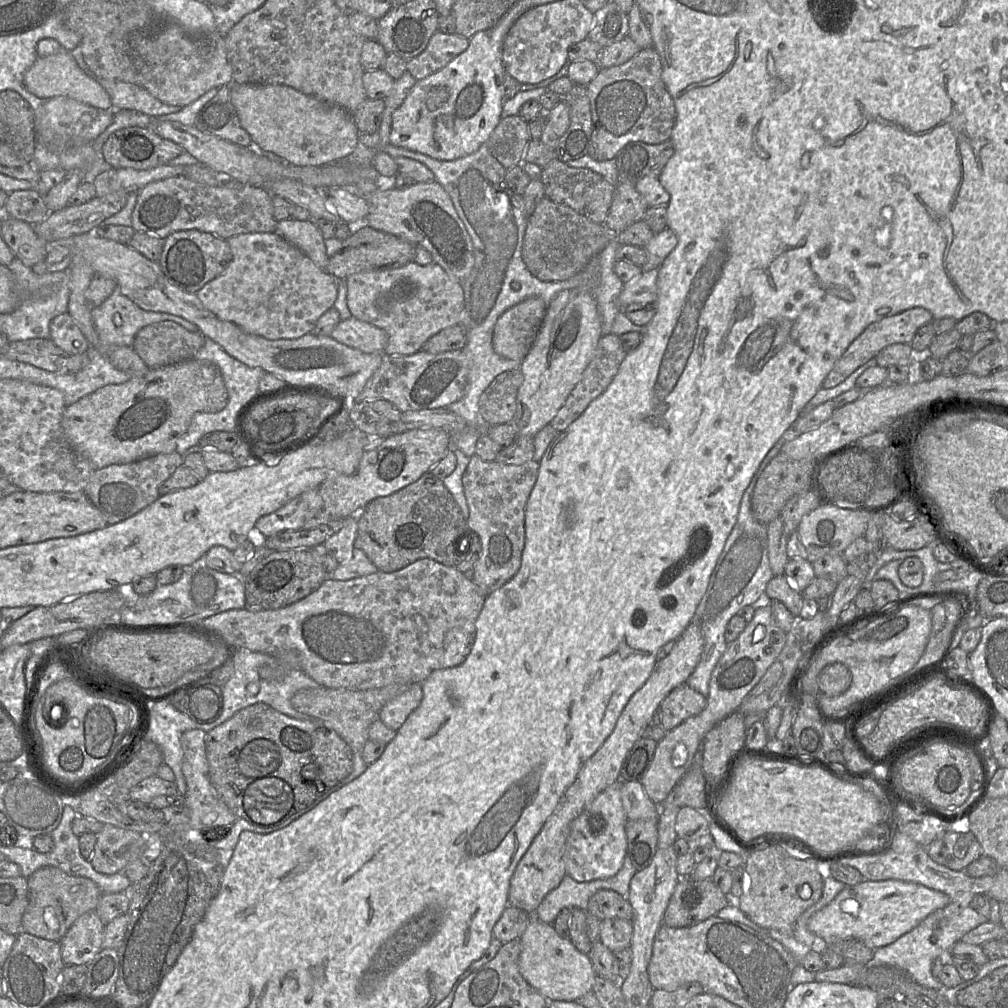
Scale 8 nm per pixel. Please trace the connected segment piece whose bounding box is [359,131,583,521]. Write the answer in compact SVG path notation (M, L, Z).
M378 131L373 134L359 135L359 144L376 148L393 158L404 157L415 160L431 170L435 175L435 181L450 196L474 247L474 267L468 278L462 282L464 308L459 323L467 334L467 343L462 349L467 356L467 384L463 397L447 407L464 418L470 430L458 433L452 446L457 458L457 466L443 480L467 521L469 508L464 494L463 474L469 465L470 458L475 454L477 440L486 433L486 424L482 424L479 412L480 397L499 374L521 367L521 361L507 359L495 353L492 339L496 322L509 308L531 297L540 297L549 305L560 291L579 287L582 284L583 275L576 274L562 281L541 281L528 270L522 258L522 247L530 216L526 215L523 196L515 194L508 187L507 170L491 155L488 141L470 155L453 161L441 161L390 143L378 148L379 140Z

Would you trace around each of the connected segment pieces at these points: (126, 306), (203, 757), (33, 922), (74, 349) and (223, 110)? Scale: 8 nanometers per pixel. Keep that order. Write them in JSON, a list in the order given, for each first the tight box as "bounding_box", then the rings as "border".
[{"bounding_box":[92,286,199,347],"border":[[[118,286],[98,307],[92,310],[92,320],[100,339],[108,344],[131,347],[143,327],[157,322],[172,321],[190,332],[199,329],[180,316],[141,309],[121,293]]]},{"bounding_box":[181,729,237,840],"border":[[[192,729],[185,731],[181,737],[181,746],[183,749],[182,773],[187,785],[184,795],[184,805],[189,811],[189,828],[203,832],[215,829],[212,832],[218,833],[214,836],[217,836],[218,840],[222,840],[229,834],[230,827],[237,817],[220,800],[210,782],[205,736],[206,732],[203,730]]]},{"bounding_box":[22,866,102,941],"border":[[[53,866],[37,869],[28,878],[29,904],[22,917],[22,930],[39,938],[60,941],[73,923],[83,914],[94,911],[102,895],[98,885],[85,877],[71,876]]]},{"bounding_box":[49,312,89,354],"border":[[[68,312],[52,320],[49,339],[57,347],[70,354],[83,354],[89,348],[85,336]]]},{"bounding_box":[194,85,252,147],"border":[[[230,85],[220,87],[215,97],[203,106],[194,126],[223,140],[243,147],[251,147],[252,139],[241,126],[232,104]]]}]

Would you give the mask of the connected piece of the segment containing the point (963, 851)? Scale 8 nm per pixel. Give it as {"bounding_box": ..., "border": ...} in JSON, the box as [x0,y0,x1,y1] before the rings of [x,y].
{"bounding_box":[926,831,982,871],"border":[[[947,831],[937,836],[926,849],[932,860],[954,871],[965,870],[982,856],[981,845],[971,831]]]}

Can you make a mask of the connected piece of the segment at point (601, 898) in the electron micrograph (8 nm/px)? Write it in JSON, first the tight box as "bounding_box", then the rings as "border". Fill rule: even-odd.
{"bounding_box":[587,890,633,922],"border":[[[599,890],[589,900],[587,912],[599,920],[624,919],[633,922],[633,908],[629,901],[613,890]]]}

